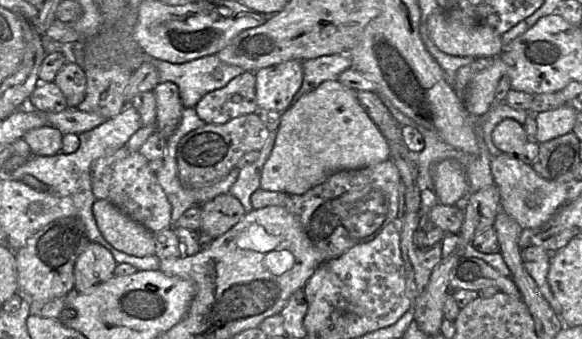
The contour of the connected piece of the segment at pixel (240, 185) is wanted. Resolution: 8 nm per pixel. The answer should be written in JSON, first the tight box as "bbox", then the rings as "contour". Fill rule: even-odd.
{"bbox":[229,130,277,213],"contour":[[[277,130],[269,133],[269,137],[265,145],[259,151],[258,159],[239,170],[238,178],[230,188],[229,193],[241,202],[246,213],[250,213],[253,210],[251,205],[251,195],[260,188],[263,166],[274,147],[276,135]]]}

